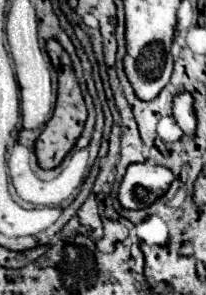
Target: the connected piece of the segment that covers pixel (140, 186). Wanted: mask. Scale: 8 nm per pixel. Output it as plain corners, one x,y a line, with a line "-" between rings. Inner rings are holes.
131,163
119,185
119,201
125,209
145,209
171,185
173,173
167,167

